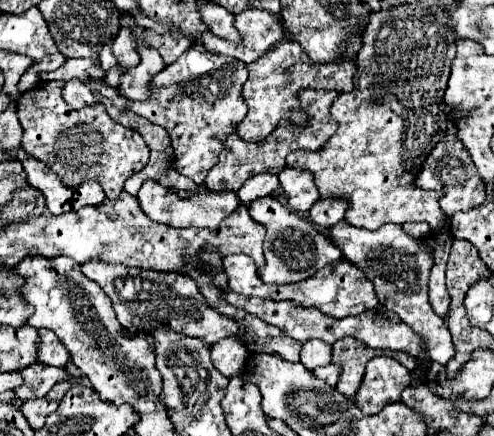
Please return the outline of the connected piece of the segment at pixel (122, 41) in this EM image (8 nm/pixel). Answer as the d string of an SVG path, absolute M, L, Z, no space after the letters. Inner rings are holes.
M122 27L116 35L116 39L112 41L112 51L118 59L118 65L122 65L126 71L130 71L132 67L136 67L140 63L140 55L136 51L132 33L126 27Z

